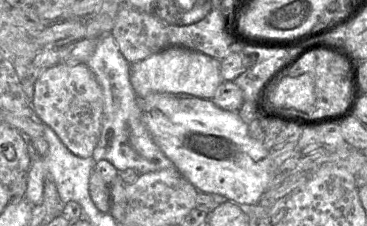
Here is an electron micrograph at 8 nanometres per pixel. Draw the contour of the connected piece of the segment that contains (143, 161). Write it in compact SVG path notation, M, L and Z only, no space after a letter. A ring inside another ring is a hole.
M107 33L97 40L93 55L86 62L103 94L103 118L93 160L107 160L118 172L135 169L140 174L175 168L154 142L142 120L142 108L130 82L130 63L119 50L115 38Z

